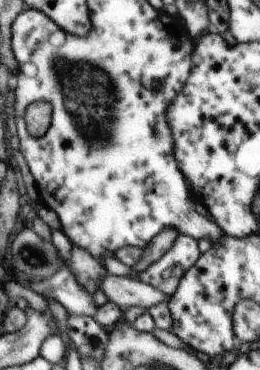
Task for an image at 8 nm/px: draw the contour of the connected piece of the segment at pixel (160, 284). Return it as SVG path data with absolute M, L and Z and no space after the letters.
M178 233L170 247L156 262L137 275L138 280L153 285L166 297L176 288L181 274L197 261L199 242L187 234Z

